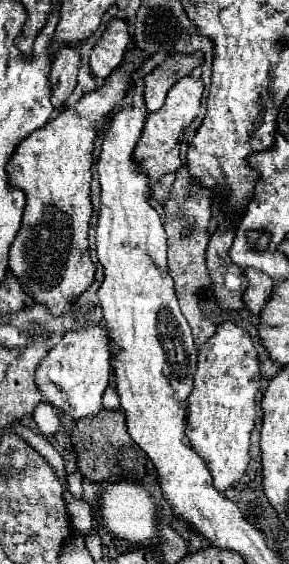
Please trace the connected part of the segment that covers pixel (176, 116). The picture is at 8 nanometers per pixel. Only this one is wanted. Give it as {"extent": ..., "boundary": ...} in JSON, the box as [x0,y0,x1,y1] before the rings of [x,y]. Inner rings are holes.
{"extent":[135,74,203,182],"boundary":[[[193,74],[183,76],[167,94],[167,100],[161,110],[153,112],[145,120],[143,134],[139,138],[139,144],[135,148],[135,160],[145,168],[151,182],[157,182],[167,172],[177,172],[181,168],[179,148],[181,148],[181,136],[183,130],[195,120],[201,106],[201,94],[203,94],[203,80],[195,78]]]}

